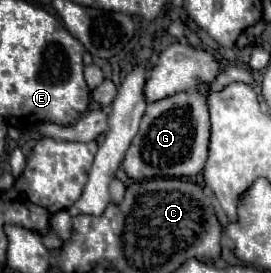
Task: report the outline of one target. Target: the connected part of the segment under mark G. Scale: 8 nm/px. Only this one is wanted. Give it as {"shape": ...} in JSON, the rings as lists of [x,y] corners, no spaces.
{"shape":[[[183,91],[149,103],[139,133],[129,145],[123,169],[131,179],[147,177],[195,177],[203,171],[209,145],[209,113],[199,91]]]}

